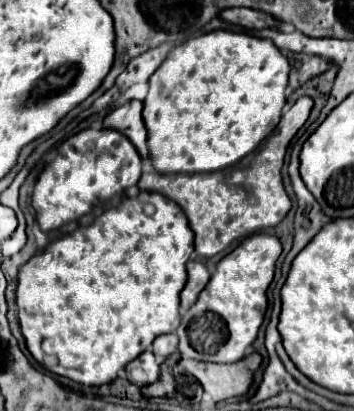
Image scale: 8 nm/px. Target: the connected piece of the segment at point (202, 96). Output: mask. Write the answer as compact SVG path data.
M213 30L203 36L191 38L177 48L169 52L165 62L153 72L149 78L149 94L145 98L145 110L143 110L143 122L147 128L147 146L149 146L149 158L153 162L153 168L159 174L197 174L197 172L217 172L223 168L229 168L231 164L239 162L243 156L251 154L259 142L279 124L281 108L285 106L285 88L287 88L287 76L289 76L289 62L281 54L281 50L270 39L257 38L244 31L233 32L231 30Z

